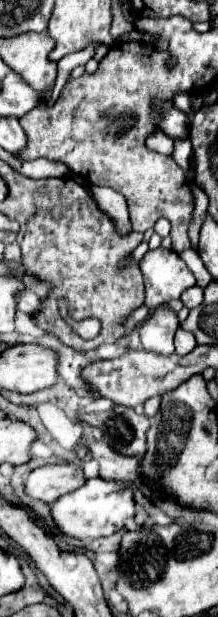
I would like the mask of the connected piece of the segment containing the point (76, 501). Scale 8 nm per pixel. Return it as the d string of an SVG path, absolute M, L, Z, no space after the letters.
M90 478L78 490L62 496L52 504L52 514L62 530L62 534L80 538L80 540L94 540L102 536L112 536L120 528L124 528L124 520L136 516L136 498L132 488L122 480L106 480L106 478Z

